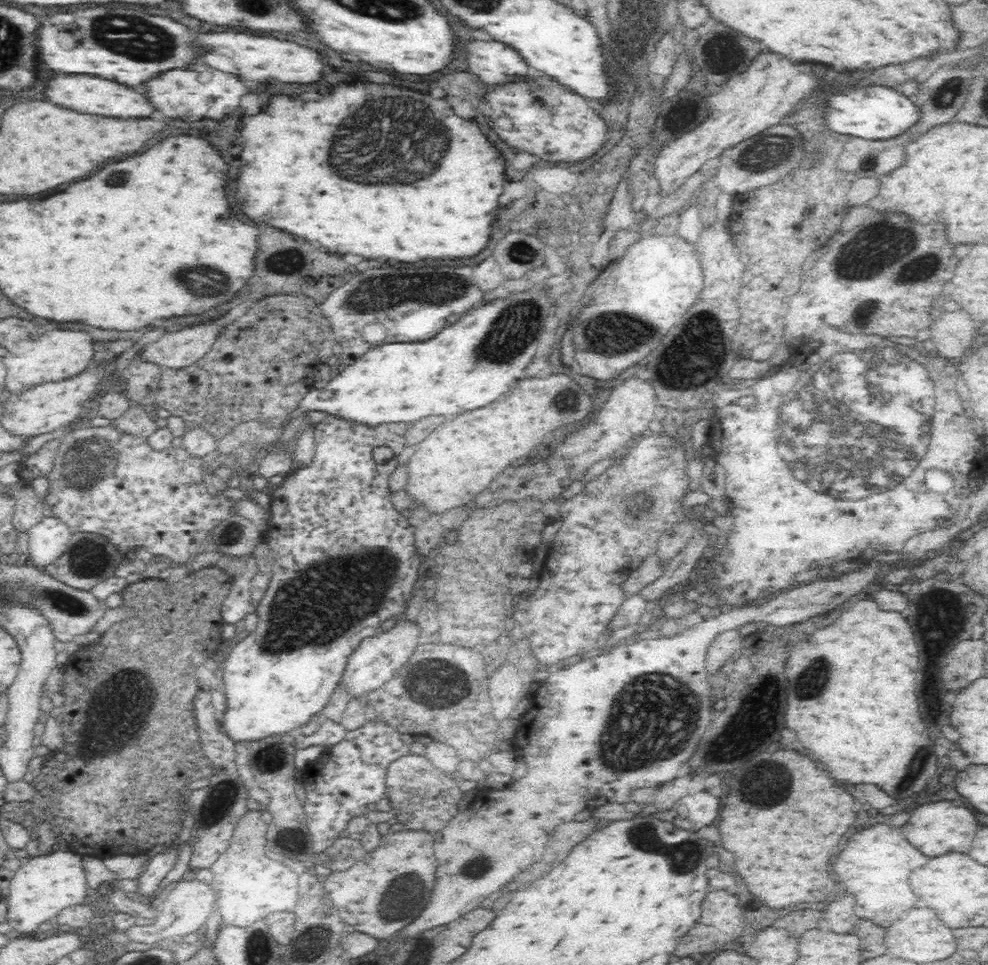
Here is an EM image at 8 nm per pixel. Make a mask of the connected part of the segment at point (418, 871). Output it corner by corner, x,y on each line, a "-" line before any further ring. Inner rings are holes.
398,818
390,821
388,832
381,837
376,848
354,852
339,862
326,878
319,880
319,889
332,906
340,910
338,916
348,930
388,940
396,934
402,934
408,926
416,922
422,909
426,907
424,905
435,884
436,870
433,835
423,830
409,831
405,829
402,819
-
381,900
392,900
388,902
392,910
380,910

